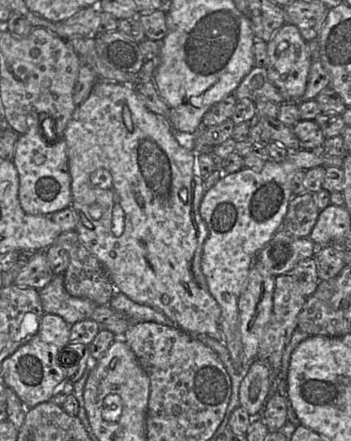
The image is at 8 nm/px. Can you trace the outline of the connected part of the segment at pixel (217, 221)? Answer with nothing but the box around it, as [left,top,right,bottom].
[199,150,324,376]

